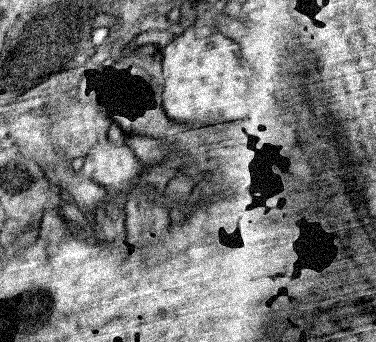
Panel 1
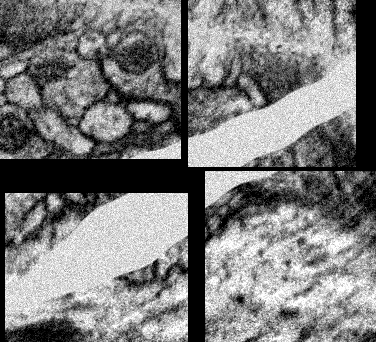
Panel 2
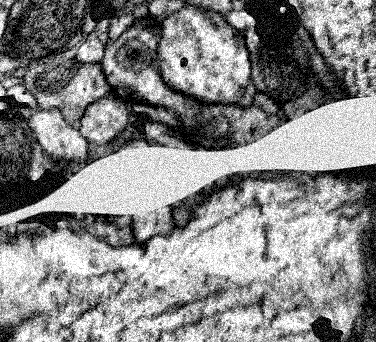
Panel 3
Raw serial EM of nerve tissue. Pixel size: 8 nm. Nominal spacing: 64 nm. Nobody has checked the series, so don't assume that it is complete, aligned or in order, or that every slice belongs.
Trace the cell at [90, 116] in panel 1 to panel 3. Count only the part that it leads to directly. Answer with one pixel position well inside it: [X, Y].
[62, 84]

